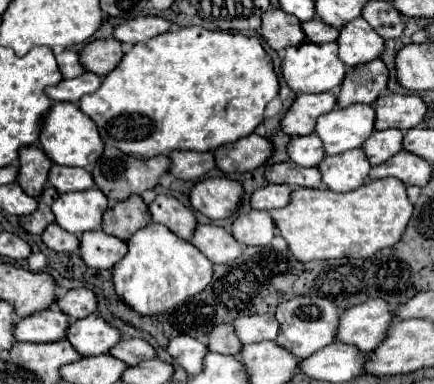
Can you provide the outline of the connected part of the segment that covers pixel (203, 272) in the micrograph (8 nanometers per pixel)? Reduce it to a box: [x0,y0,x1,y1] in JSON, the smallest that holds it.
[112,223,214,315]

